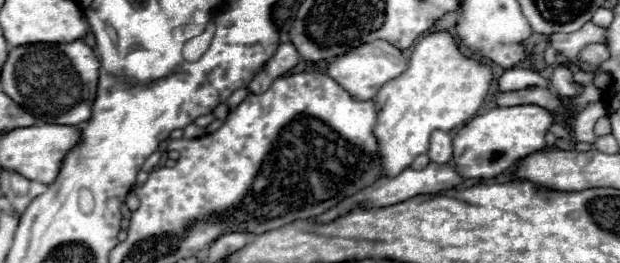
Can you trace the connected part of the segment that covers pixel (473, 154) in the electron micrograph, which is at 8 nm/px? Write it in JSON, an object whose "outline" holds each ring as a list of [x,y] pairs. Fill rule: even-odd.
{"outline":[[[539,105],[495,107],[483,115],[473,117],[461,127],[453,139],[455,169],[465,179],[493,179],[511,169],[519,159],[545,147],[545,133],[555,123],[555,117]],[[477,175],[477,177],[469,177]]]}

